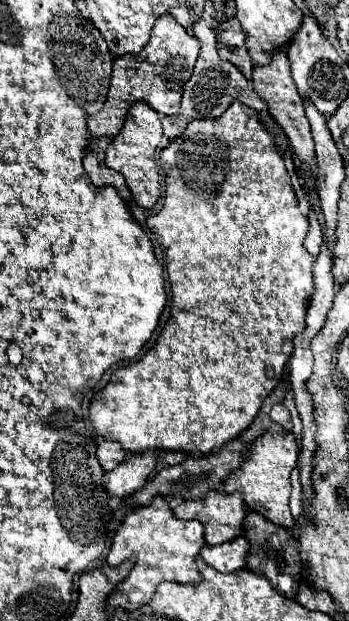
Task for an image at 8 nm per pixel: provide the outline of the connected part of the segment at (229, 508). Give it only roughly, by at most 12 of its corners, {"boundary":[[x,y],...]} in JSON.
{"boundary":[[213,490],[175,507],[177,519],[197,519],[207,545],[243,533],[247,505],[241,493]]}

